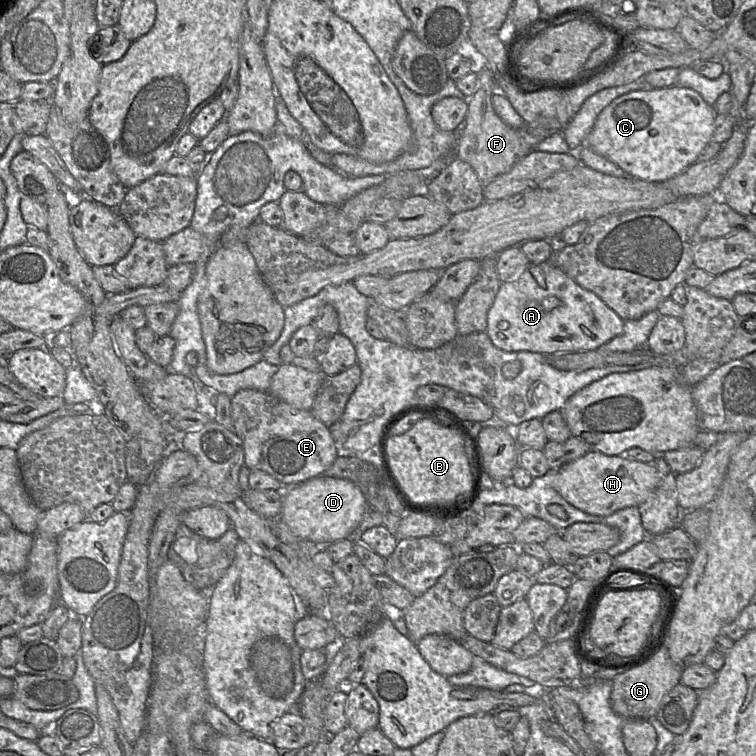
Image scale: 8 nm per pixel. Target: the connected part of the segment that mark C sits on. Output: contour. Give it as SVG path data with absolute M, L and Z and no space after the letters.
M676 84L665 88L631 91L616 98L599 114L591 132L586 137L585 145L595 153L618 165L630 177L638 178L648 182L664 182L678 175L690 165L697 162L700 153L712 141L712 136L715 130L715 117L716 114L713 106L709 105L697 91L691 88L686 88Z

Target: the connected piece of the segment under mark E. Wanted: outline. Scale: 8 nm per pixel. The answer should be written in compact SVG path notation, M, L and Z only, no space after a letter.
M243 389L231 397L234 433L242 440L244 465L262 470L284 486L293 486L322 475L338 457L329 427L311 412L282 401L269 391Z

